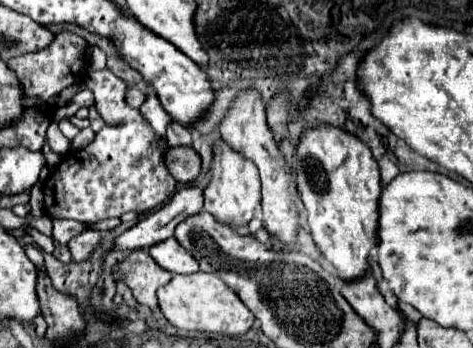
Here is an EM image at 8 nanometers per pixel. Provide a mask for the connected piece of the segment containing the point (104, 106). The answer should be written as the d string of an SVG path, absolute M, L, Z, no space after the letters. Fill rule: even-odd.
M91 70L85 80L95 94L95 108L107 122L95 140L83 150L71 150L59 162L55 174L43 184L45 214L93 224L105 218L119 218L125 212L147 214L161 206L175 192L177 180L163 164L163 148L153 148L155 136L147 130L139 110L125 102L125 82L105 70Z

